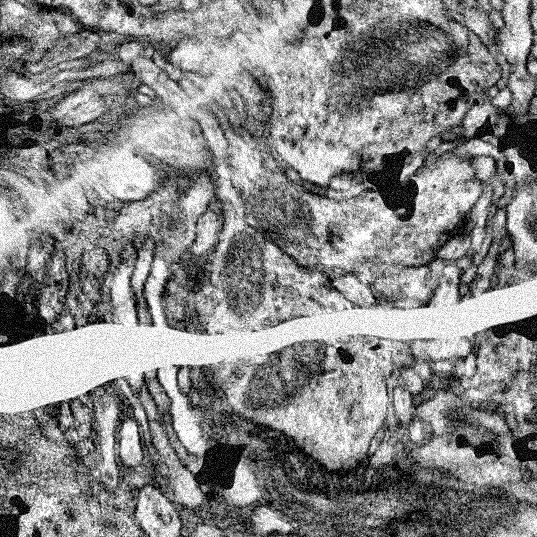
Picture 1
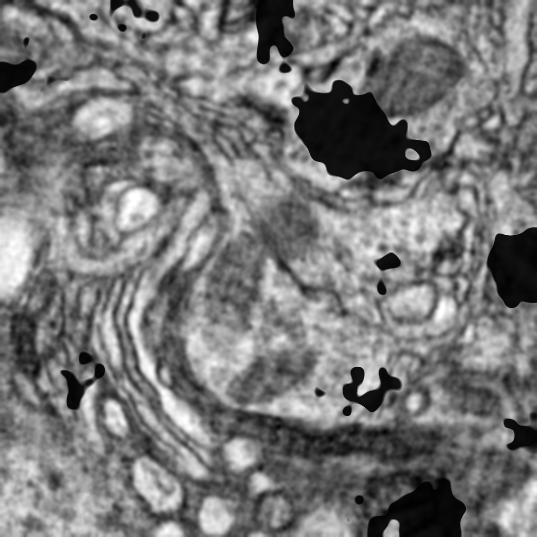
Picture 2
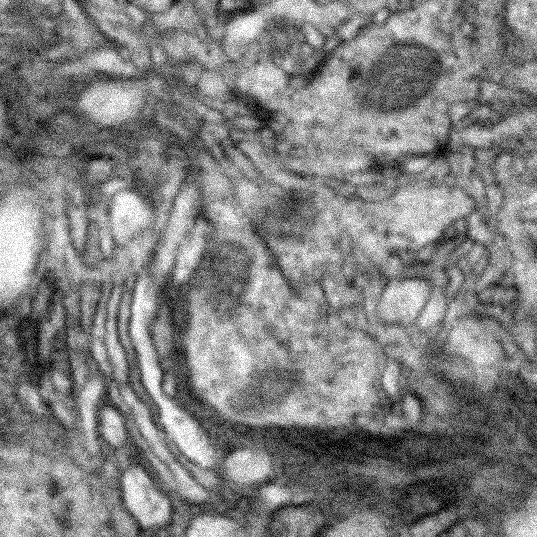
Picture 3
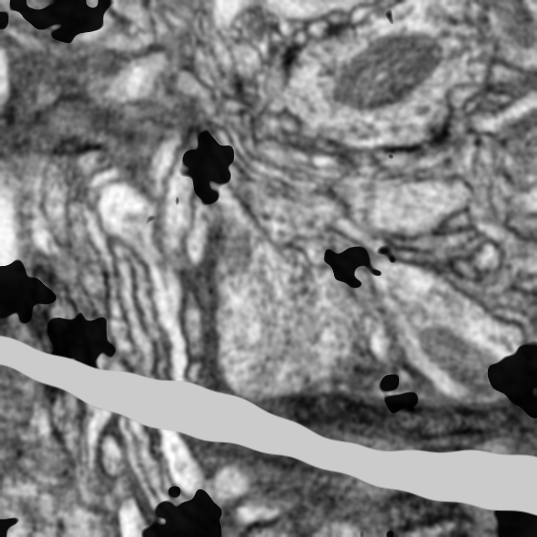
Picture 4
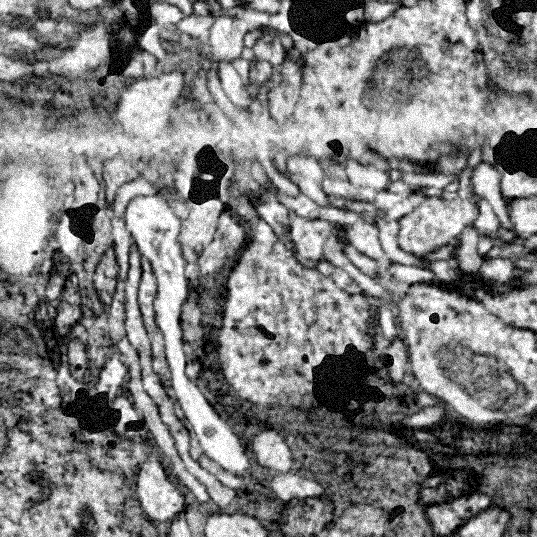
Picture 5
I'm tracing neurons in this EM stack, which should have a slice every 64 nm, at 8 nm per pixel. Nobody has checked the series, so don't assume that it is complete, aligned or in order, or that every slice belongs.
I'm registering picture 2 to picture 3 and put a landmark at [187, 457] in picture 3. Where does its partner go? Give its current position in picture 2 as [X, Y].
[193, 442]

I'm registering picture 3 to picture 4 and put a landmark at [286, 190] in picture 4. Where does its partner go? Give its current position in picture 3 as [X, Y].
[313, 201]

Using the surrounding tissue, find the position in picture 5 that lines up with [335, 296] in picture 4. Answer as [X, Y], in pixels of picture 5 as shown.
[361, 328]

